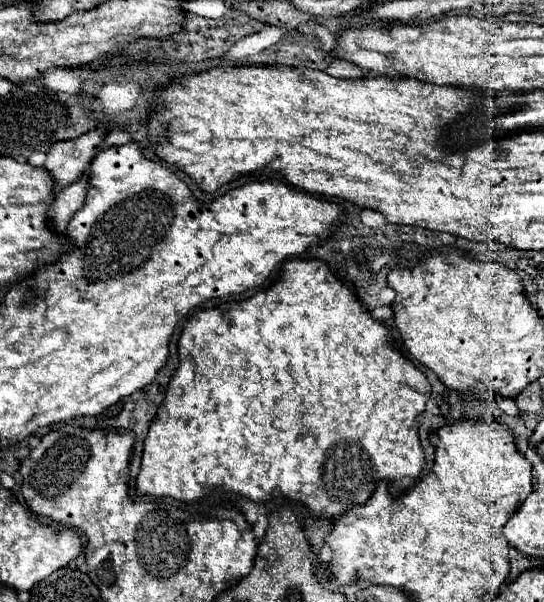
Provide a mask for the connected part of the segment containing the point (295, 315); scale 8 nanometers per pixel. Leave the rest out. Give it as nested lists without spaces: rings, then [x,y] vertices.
[[[291,259],[283,265],[281,277],[269,289],[263,289],[239,303],[223,303],[215,309],[197,311],[181,331],[179,349],[181,363],[169,381],[167,397],[161,403],[145,437],[141,471],[137,475],[137,491],[141,495],[167,495],[191,503],[207,493],[205,487],[225,487],[227,491],[237,491],[255,503],[265,503],[271,501],[273,495],[281,495],[301,501],[315,515],[339,517],[347,509],[363,505],[377,487],[377,481],[389,481],[392,495],[397,496],[407,487],[407,477],[420,477],[425,467],[425,457],[417,429],[425,411],[425,403],[431,397],[431,387],[425,375],[393,347],[391,329],[383,321],[371,317],[371,313],[357,301],[357,297],[331,273],[325,261]]]

